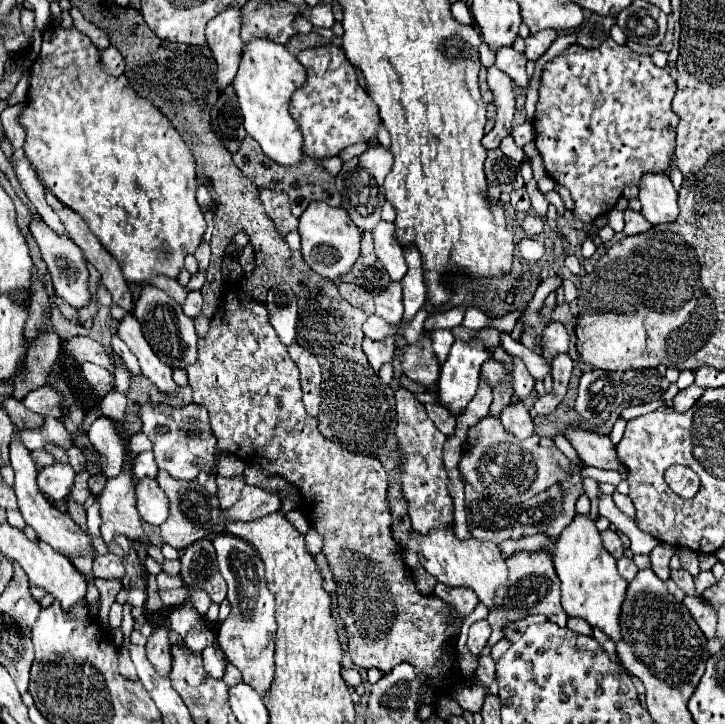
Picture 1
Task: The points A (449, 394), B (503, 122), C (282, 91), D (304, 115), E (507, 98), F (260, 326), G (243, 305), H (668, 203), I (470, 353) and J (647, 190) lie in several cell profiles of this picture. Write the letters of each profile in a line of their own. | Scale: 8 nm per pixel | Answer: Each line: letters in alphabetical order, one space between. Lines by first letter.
A I
B E
C
D
F G
H J

